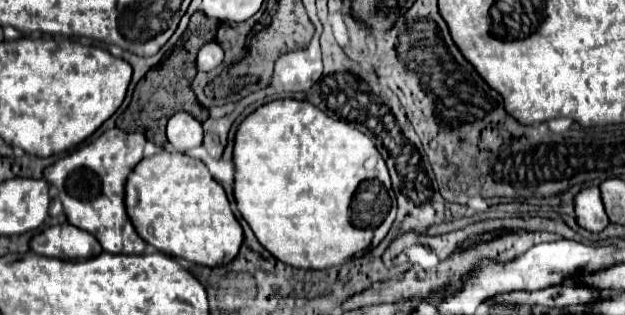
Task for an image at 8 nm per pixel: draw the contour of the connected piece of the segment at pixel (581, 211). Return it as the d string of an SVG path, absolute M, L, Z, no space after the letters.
M589 187L589 189L583 189L577 193L575 215L577 215L579 227L583 227L591 233L601 233L609 225L609 219L605 215L603 201L599 197L597 187Z

